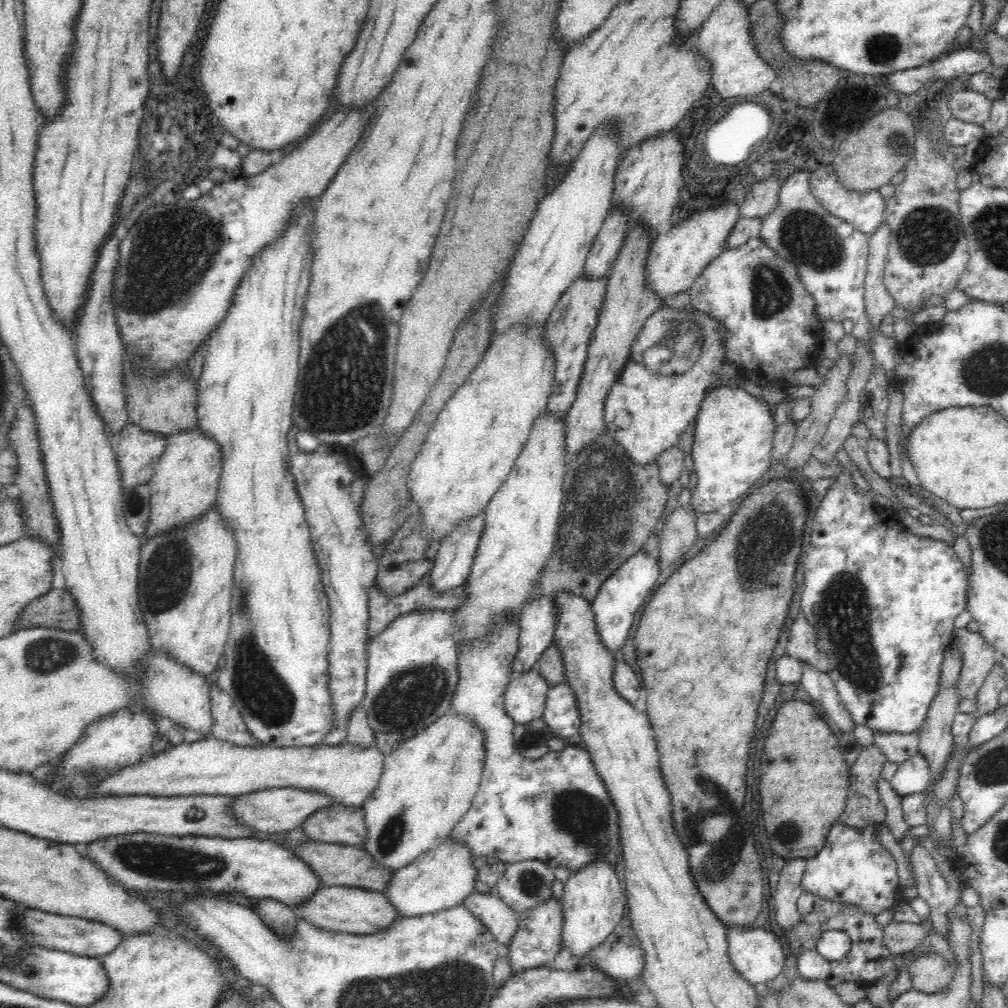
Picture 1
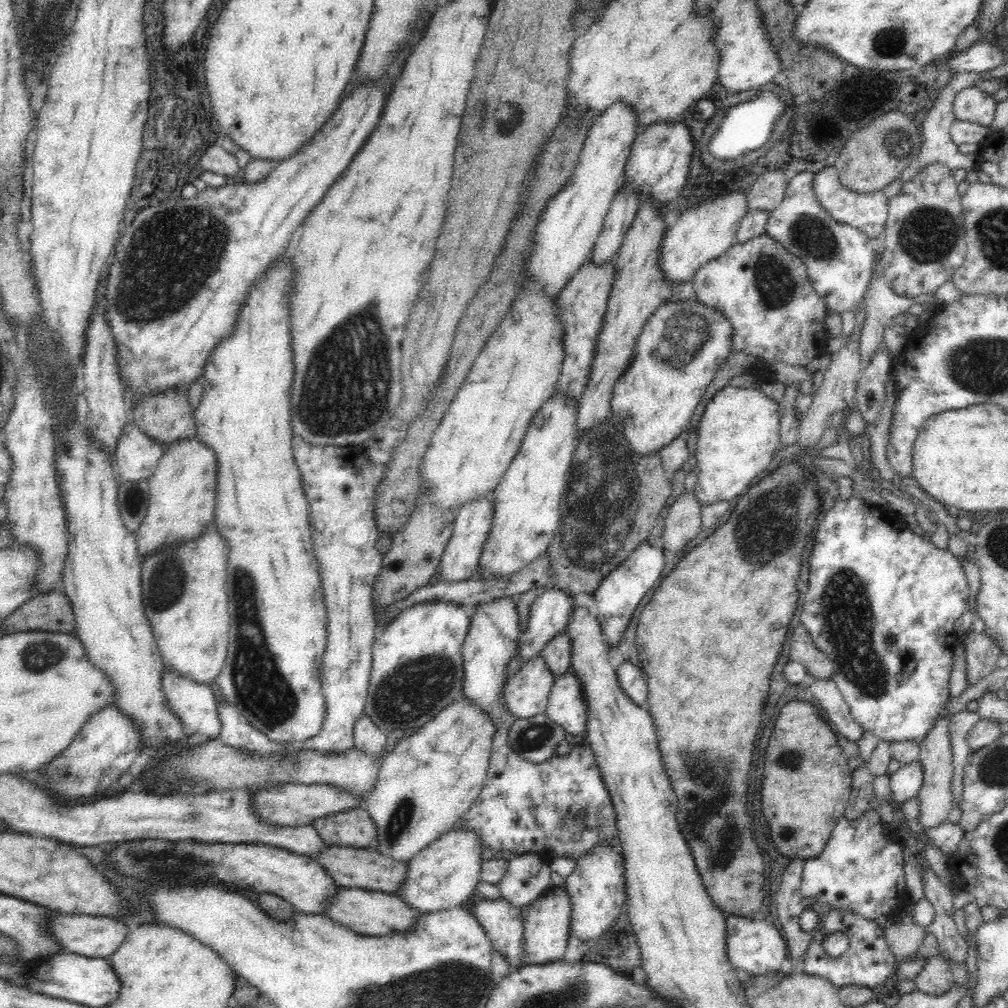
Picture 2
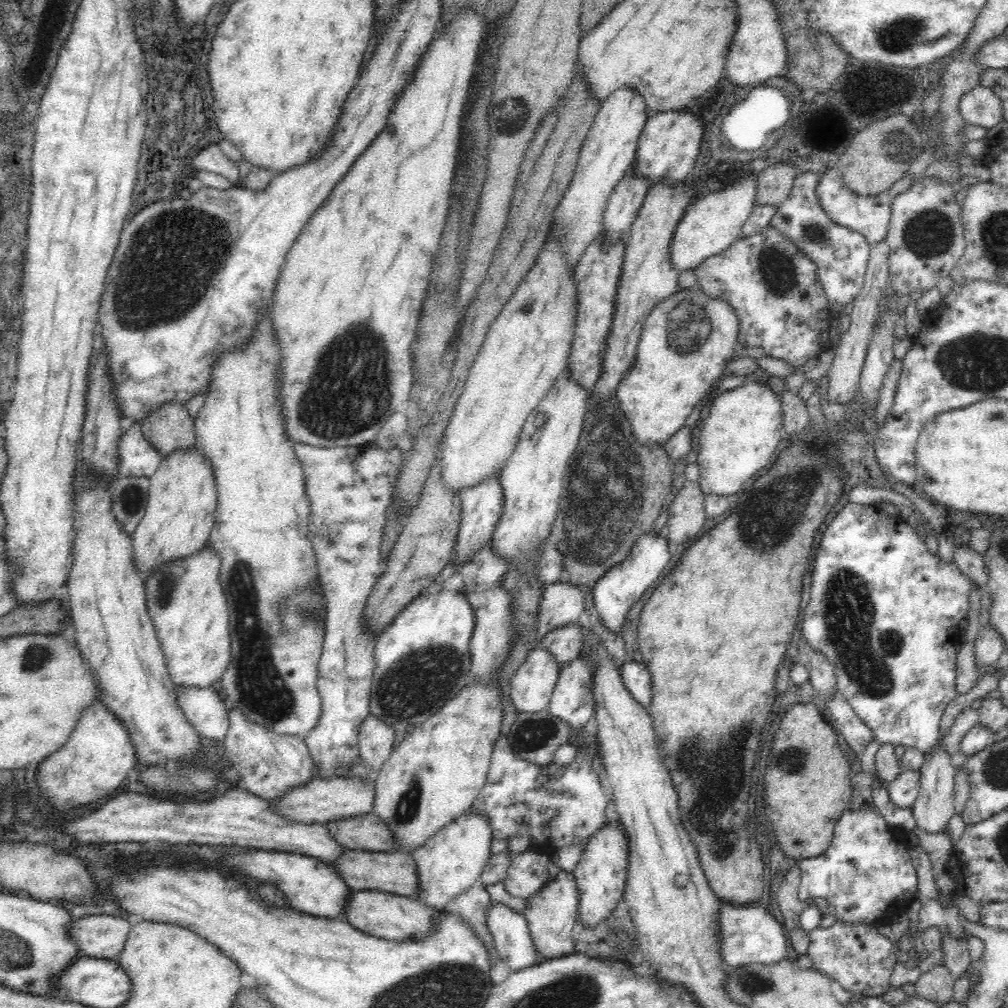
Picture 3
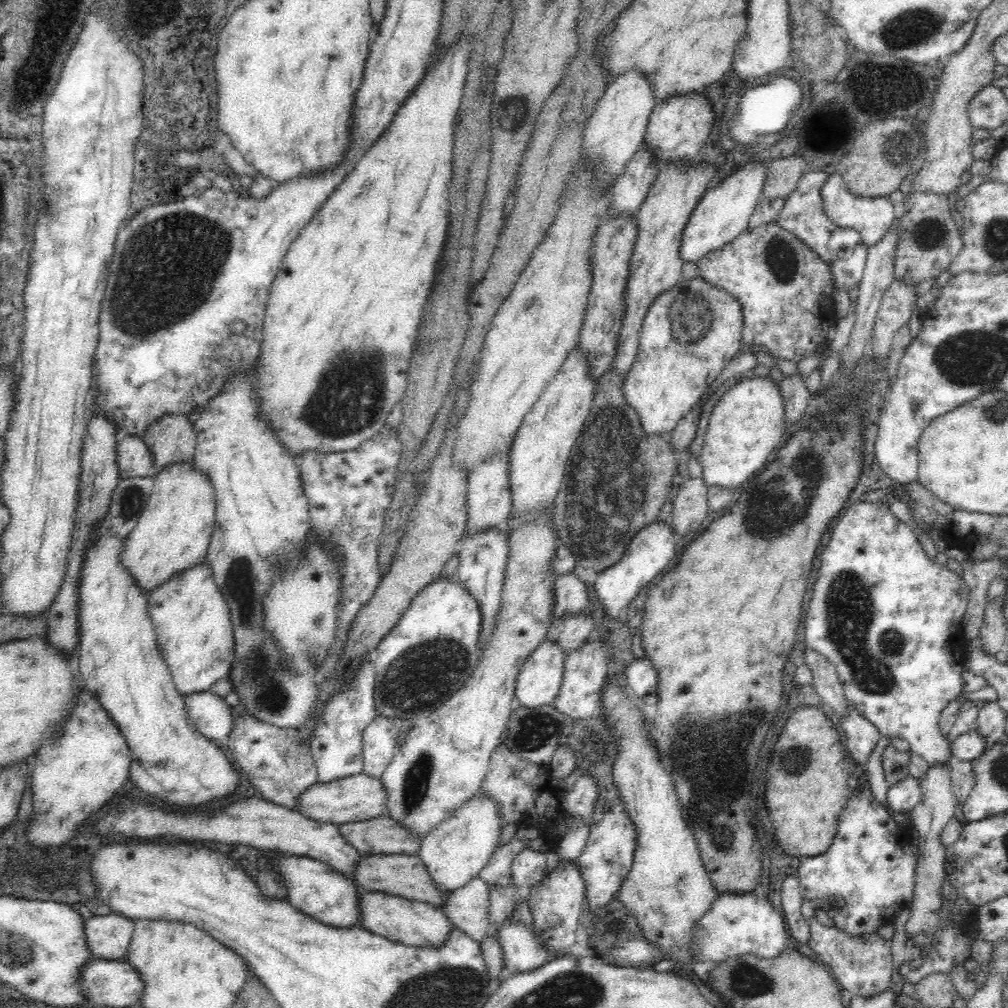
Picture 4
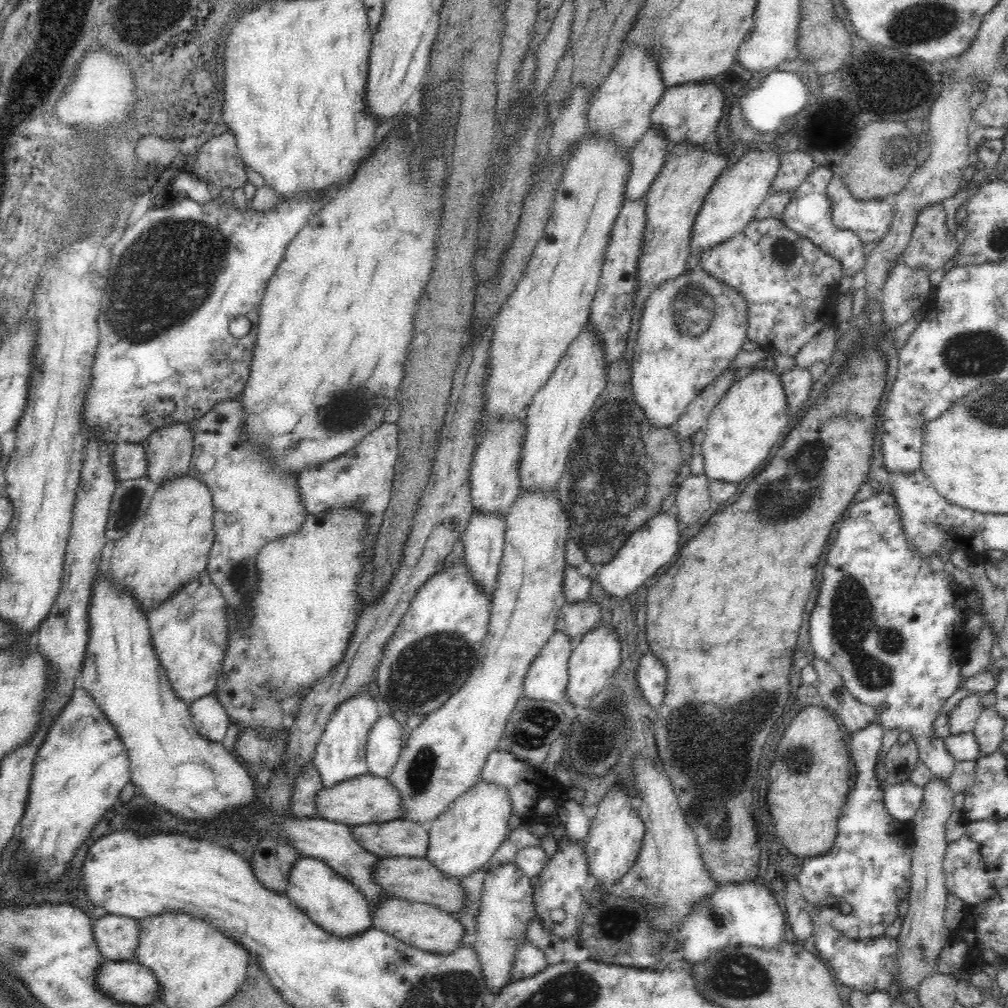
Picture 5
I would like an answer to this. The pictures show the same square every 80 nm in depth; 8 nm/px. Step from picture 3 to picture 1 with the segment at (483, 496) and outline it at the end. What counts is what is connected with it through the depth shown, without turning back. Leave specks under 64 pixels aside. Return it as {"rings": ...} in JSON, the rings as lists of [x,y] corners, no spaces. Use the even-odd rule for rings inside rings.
{"rings":[[[480,513],[441,542],[428,572],[430,587],[446,594],[466,582],[483,529],[484,517]]]}

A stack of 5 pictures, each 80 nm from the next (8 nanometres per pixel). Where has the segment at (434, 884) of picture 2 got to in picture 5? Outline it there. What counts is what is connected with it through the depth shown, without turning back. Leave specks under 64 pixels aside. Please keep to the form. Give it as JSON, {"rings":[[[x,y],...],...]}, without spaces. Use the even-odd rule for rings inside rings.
{"rings":[[[477,782],[468,792],[460,795],[429,826],[428,846],[424,859],[442,871],[448,879],[461,881],[472,871],[481,869],[496,852],[508,834],[510,797],[502,785]]]}

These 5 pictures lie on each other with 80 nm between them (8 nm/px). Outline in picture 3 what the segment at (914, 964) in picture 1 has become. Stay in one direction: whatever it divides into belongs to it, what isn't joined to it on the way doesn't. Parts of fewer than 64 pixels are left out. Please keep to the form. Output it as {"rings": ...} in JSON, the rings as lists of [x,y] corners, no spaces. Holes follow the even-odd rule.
{"rings":[[[935,965],[915,983],[915,994],[938,1002],[938,1005],[946,1005],[952,1000],[954,984],[955,979],[945,966]]]}

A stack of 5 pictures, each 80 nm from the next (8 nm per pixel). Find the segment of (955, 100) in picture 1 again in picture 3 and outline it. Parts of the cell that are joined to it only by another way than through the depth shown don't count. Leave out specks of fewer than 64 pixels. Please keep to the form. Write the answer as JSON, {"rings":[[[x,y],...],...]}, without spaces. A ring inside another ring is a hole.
{"rings":[[[980,84],[968,88],[968,92],[962,94],[958,111],[966,123],[988,130],[1003,120],[1002,100],[992,92],[991,87]]]}

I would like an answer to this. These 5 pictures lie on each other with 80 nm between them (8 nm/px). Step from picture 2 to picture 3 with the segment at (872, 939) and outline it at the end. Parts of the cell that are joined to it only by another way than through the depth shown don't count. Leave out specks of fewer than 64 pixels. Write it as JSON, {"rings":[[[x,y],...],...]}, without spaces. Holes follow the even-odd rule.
{"rings":[[[836,918],[827,928],[813,929],[809,932],[811,942],[806,954],[811,970],[838,982],[848,993],[873,997],[887,992],[898,960],[891,938],[878,933],[876,928],[865,922],[842,922]]]}

